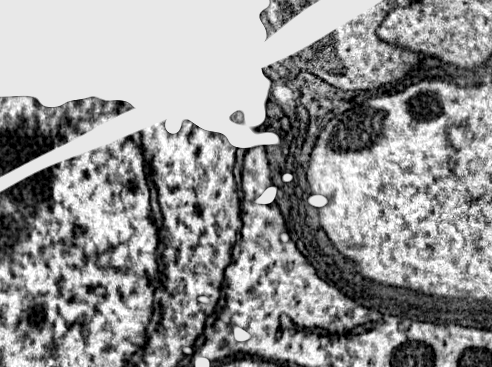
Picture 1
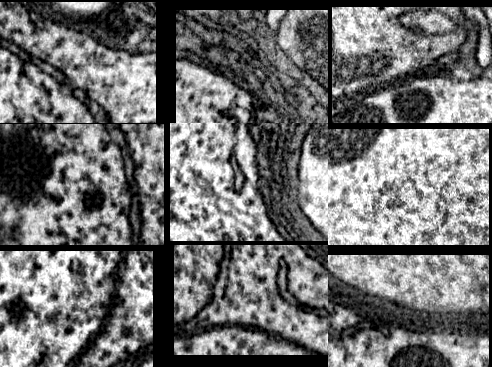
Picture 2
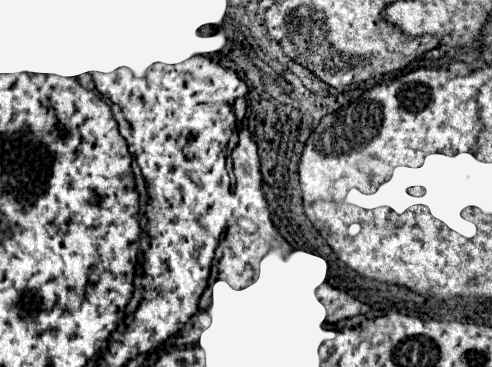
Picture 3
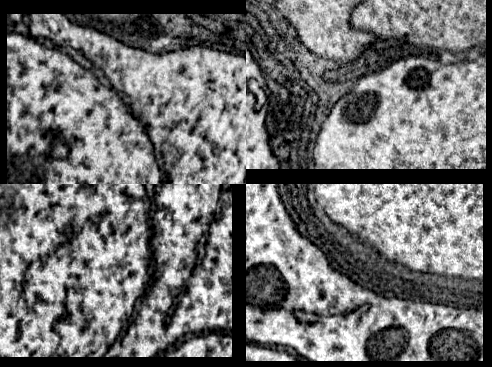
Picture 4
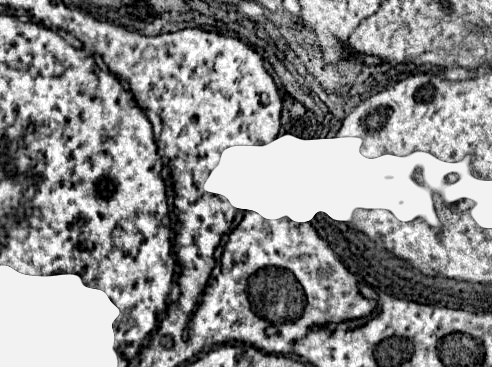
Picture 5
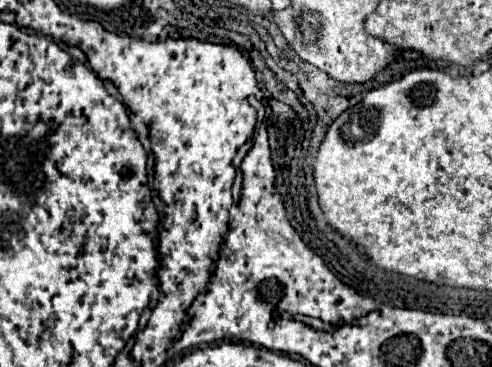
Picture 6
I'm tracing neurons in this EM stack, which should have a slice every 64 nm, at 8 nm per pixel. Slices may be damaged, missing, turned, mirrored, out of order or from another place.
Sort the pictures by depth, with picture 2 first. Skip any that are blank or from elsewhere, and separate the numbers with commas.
2, 3, 1, 6, 4, 5

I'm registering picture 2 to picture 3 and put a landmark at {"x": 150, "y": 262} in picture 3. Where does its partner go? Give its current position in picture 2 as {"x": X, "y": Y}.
{"x": 139, "y": 268}

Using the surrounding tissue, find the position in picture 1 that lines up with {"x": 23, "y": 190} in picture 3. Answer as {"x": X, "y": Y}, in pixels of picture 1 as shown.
{"x": 26, "y": 195}

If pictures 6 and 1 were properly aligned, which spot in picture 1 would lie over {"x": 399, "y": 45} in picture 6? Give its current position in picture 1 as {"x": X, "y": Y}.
{"x": 404, "y": 55}

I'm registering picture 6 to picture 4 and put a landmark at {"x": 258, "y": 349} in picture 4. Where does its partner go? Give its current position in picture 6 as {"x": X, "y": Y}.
{"x": 268, "y": 356}

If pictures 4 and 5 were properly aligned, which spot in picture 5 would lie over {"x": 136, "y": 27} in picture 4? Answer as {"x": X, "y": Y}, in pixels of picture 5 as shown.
{"x": 129, "y": 13}

